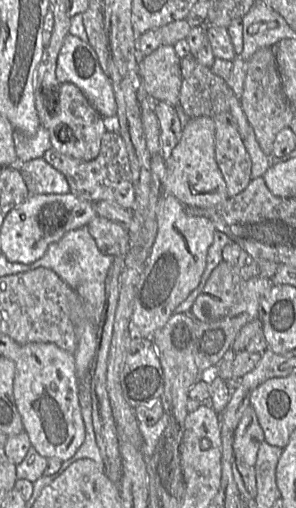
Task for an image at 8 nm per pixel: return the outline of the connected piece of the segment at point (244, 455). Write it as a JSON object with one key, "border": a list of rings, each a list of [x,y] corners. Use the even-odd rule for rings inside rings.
{"border":[[[249,405],[234,432],[233,452],[236,461],[254,466],[259,446],[263,441],[263,429],[259,424],[255,410]]]}

